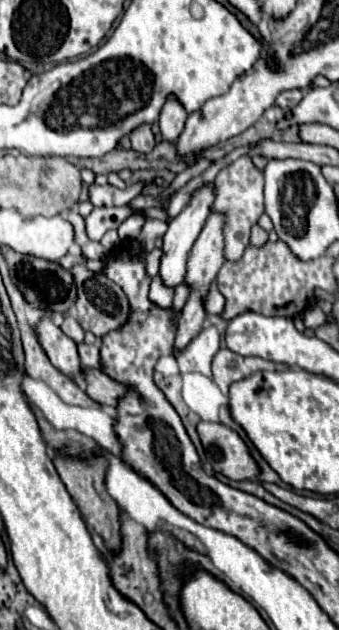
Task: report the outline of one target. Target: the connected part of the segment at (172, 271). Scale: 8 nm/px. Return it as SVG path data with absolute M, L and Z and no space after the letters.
M212 184L196 190L192 194L190 204L170 222L168 232L164 234L164 246L162 246L162 260L160 260L160 278L164 282L164 286L176 288L184 282L184 274L186 274L186 260L188 260L188 252L194 244L194 240L198 238L208 214L210 214L210 204L214 200L214 192L212 192Z

